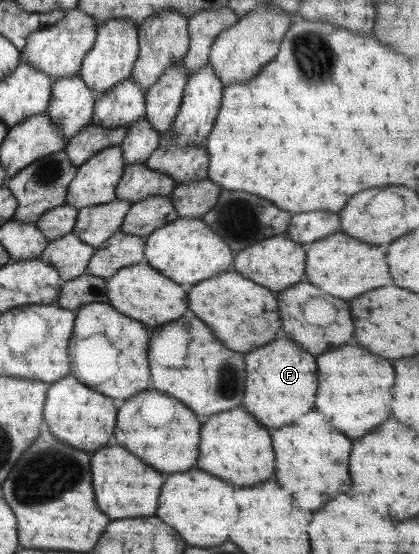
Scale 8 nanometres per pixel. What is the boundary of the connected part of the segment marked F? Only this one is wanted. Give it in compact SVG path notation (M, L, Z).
M280 338L272 340L266 346L254 348L244 356L244 362L246 362L244 406L266 428L276 428L294 422L296 418L300 418L300 414L306 414L314 406L314 392L318 388L316 362L312 354L302 352L292 340Z

